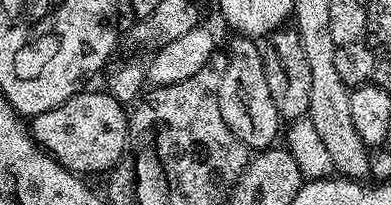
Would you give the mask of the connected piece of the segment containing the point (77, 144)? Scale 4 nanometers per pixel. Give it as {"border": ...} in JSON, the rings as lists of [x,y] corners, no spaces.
{"border":[[[82,89],[67,101],[63,101],[63,105],[47,109],[47,113],[39,113],[31,119],[31,134],[37,145],[59,165],[82,177],[90,177],[89,175],[95,174],[96,171],[108,172],[116,167],[127,150],[126,108],[116,97],[101,91]]]}

